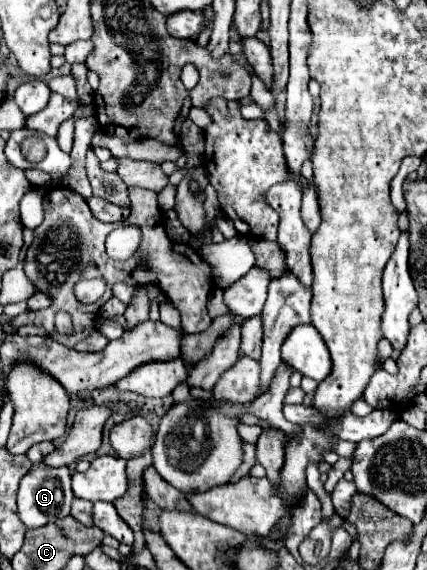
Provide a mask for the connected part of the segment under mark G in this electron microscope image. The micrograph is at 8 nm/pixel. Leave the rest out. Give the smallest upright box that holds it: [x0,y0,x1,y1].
[18,463,74,529]

